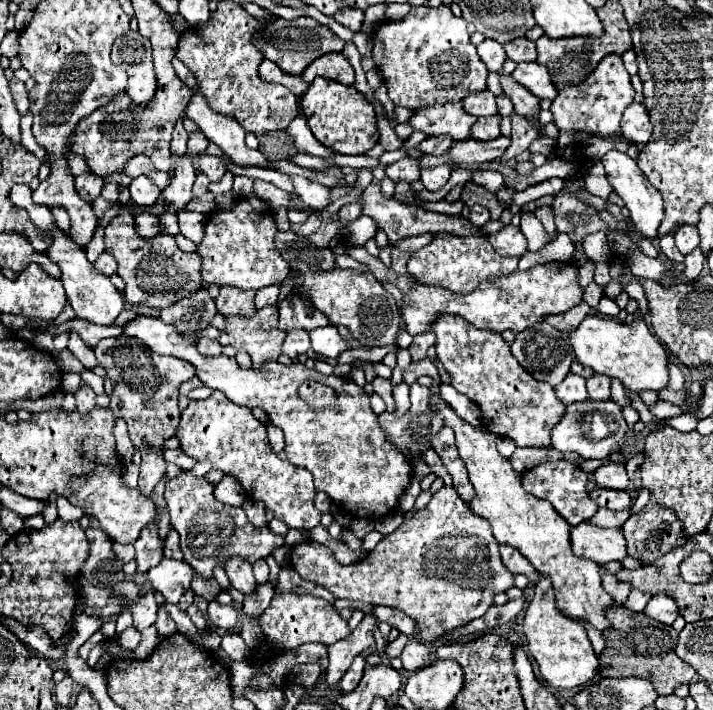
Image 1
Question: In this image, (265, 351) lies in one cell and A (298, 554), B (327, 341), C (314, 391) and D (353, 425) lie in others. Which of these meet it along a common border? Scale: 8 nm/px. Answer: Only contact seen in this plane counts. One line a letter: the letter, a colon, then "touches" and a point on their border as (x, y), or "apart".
A: apart
B: apart
C: apart
D: touches (263, 365)

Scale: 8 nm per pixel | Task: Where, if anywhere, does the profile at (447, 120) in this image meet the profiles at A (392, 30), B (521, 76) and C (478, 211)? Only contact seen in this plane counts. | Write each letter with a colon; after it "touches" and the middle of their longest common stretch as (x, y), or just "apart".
A: touches (437, 102)
B: apart
C: apart

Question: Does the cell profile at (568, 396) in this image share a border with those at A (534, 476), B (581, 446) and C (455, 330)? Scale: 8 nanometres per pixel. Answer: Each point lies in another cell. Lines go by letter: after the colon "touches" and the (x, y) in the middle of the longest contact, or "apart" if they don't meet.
A: apart
B: touches (576, 401)
C: touches (558, 397)

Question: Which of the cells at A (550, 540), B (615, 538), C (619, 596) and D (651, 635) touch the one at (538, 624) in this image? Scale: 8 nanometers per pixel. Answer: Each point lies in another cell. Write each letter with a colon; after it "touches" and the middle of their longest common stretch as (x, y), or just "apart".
A: touches (555, 597)
B: apart
C: apart
D: touches (598, 666)

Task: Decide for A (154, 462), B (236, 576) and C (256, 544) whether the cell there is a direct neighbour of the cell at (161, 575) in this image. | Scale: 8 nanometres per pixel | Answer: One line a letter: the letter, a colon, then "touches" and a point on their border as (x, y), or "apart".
A: apart
B: apart
C: touches (189, 565)

